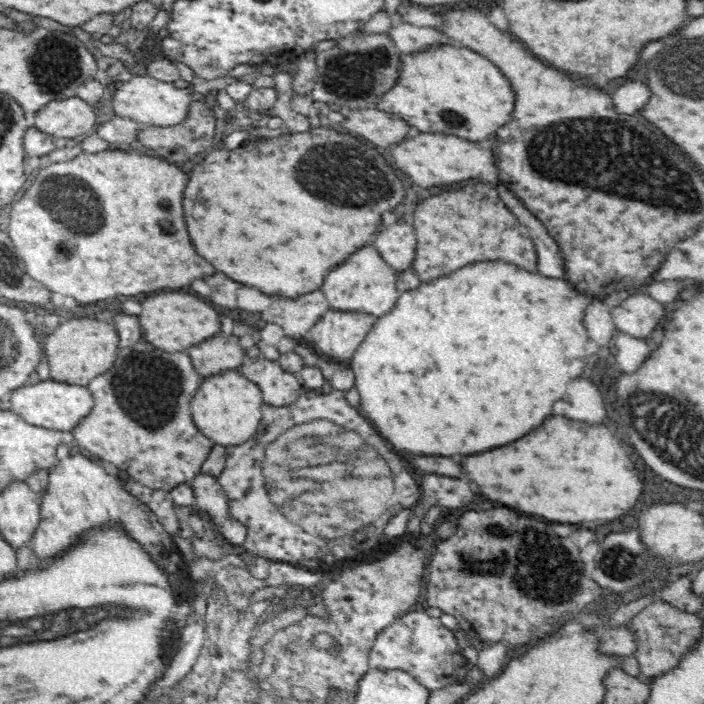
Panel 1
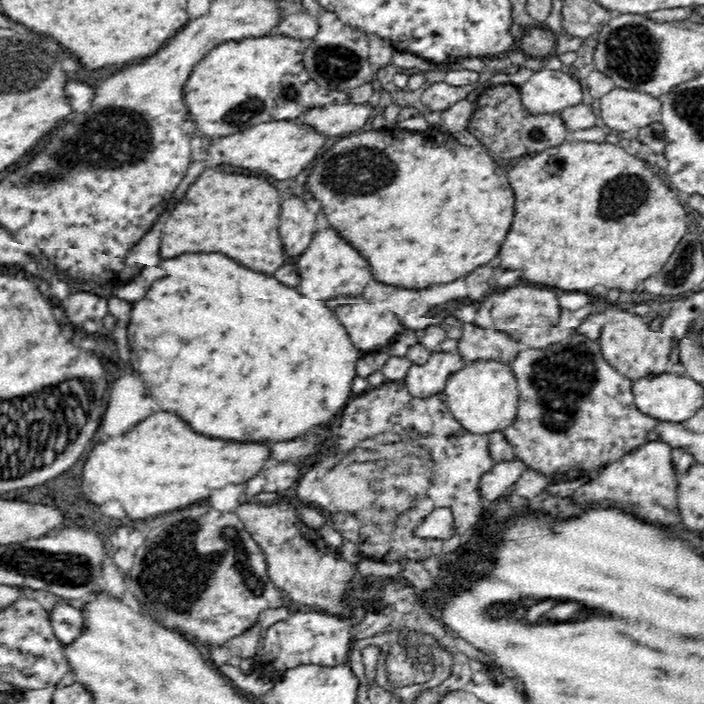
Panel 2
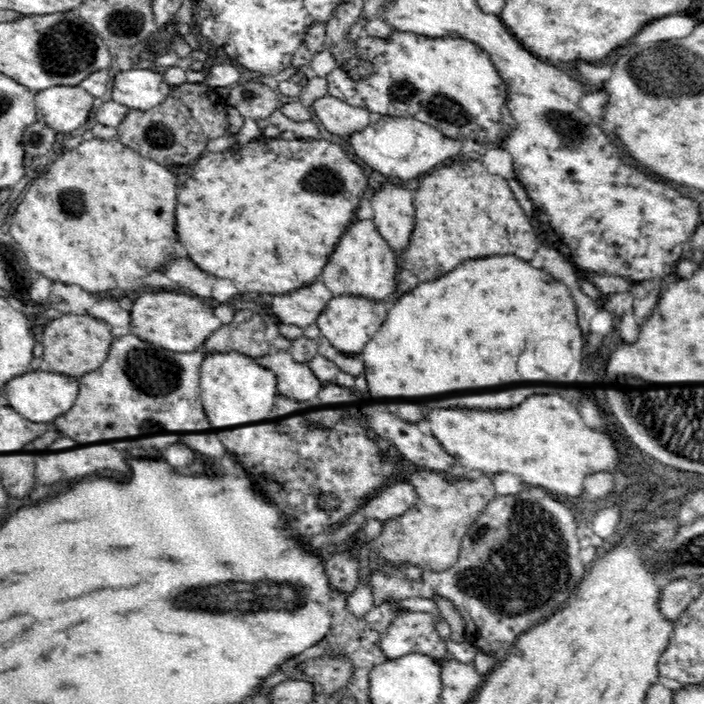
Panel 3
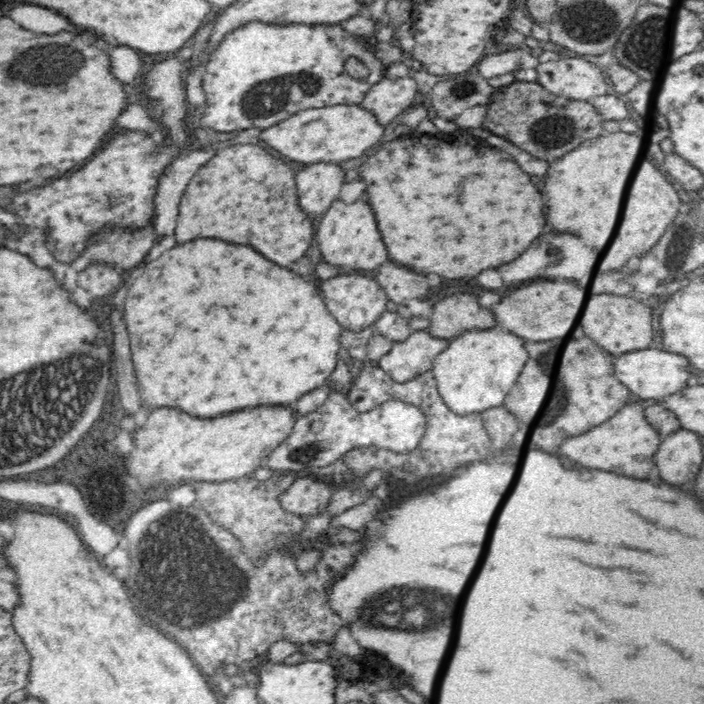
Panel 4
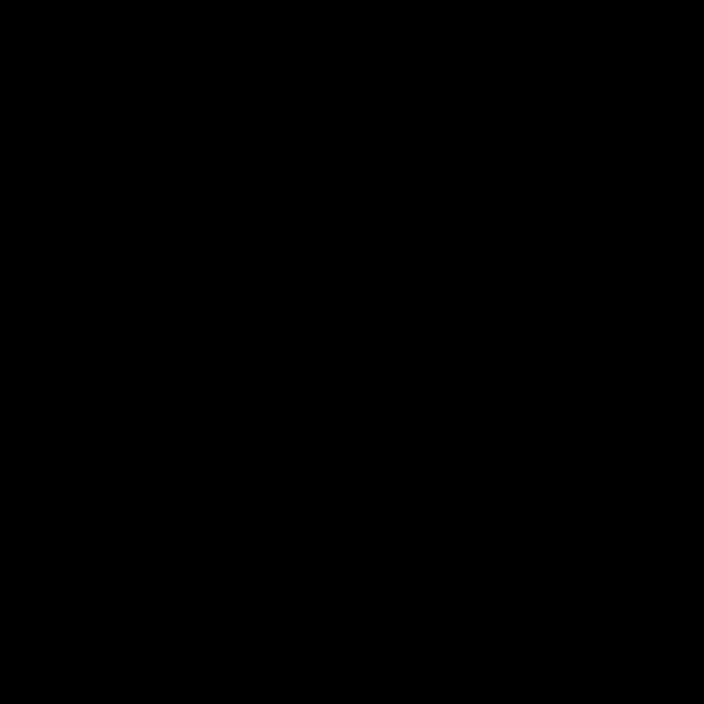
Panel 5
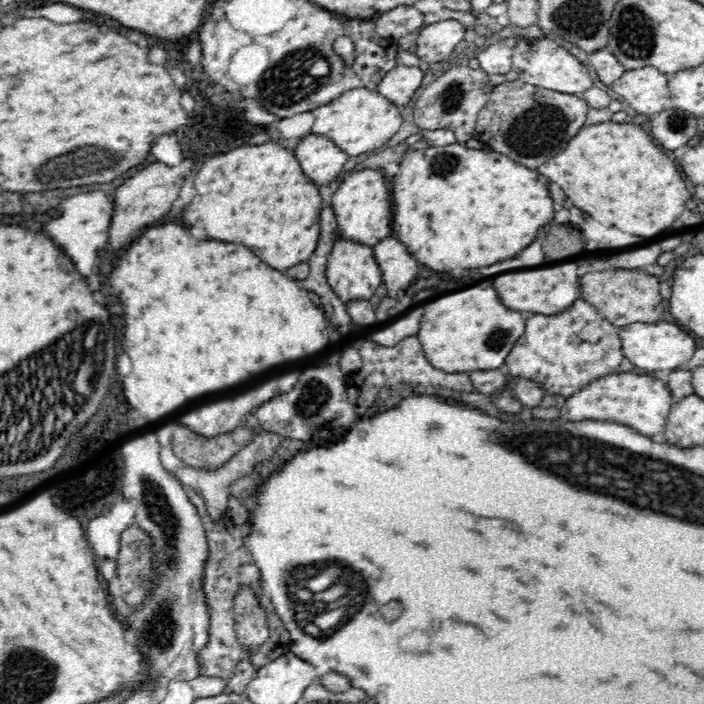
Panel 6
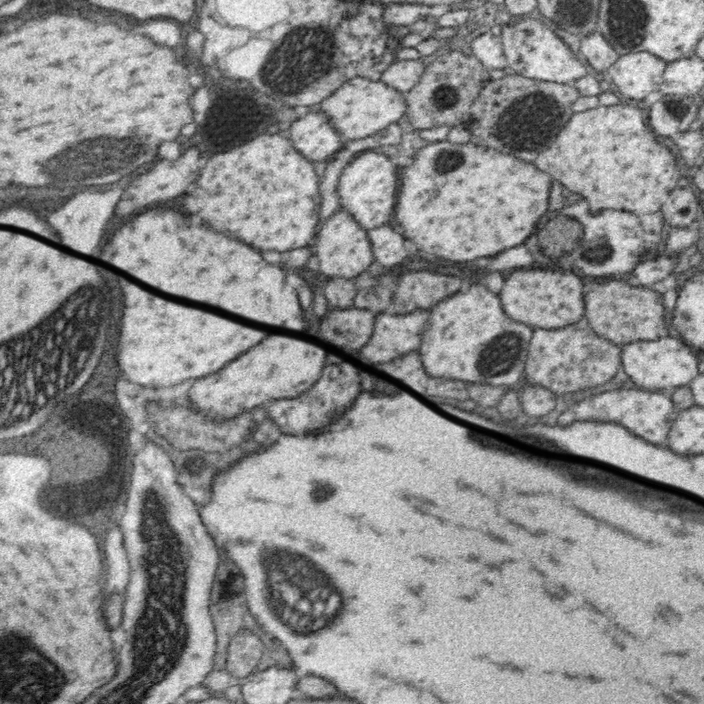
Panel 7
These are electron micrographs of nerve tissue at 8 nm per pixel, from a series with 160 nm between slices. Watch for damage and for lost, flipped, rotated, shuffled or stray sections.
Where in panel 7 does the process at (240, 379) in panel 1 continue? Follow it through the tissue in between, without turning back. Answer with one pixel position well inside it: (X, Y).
(469, 337)

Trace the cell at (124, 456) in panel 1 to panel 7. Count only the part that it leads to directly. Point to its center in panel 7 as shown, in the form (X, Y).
(565, 361)

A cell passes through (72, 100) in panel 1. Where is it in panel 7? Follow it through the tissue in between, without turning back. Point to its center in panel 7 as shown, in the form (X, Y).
(637, 74)

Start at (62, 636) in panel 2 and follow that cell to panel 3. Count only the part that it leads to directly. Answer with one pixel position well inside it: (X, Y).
(674, 597)

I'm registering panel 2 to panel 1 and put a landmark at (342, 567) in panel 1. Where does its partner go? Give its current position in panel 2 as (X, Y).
(371, 569)

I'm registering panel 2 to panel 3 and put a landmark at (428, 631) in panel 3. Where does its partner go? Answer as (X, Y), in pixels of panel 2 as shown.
(284, 640)

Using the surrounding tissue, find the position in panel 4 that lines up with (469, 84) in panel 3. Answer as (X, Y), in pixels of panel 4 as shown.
(238, 81)

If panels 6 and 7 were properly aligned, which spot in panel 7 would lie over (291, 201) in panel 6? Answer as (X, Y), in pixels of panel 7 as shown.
(283, 196)

